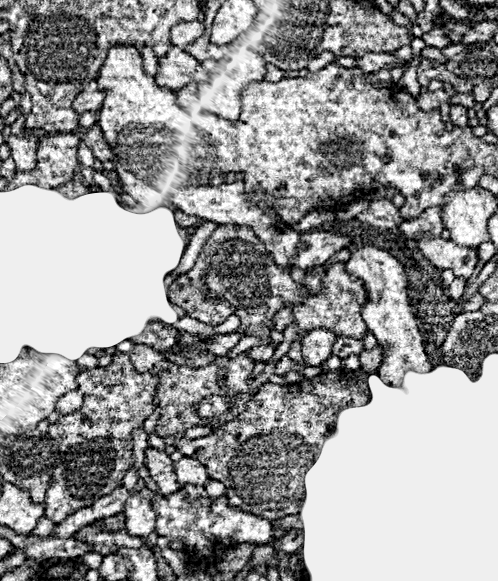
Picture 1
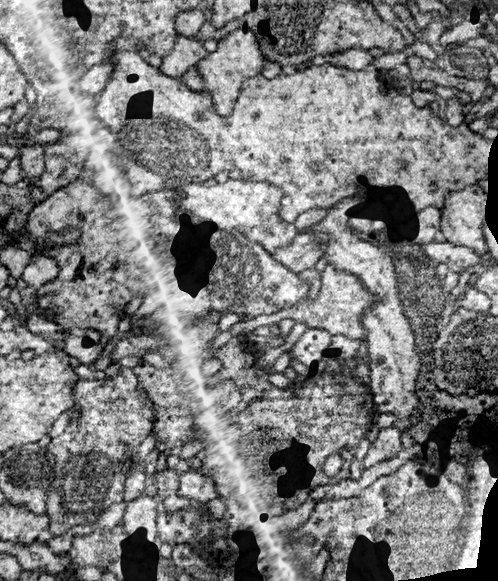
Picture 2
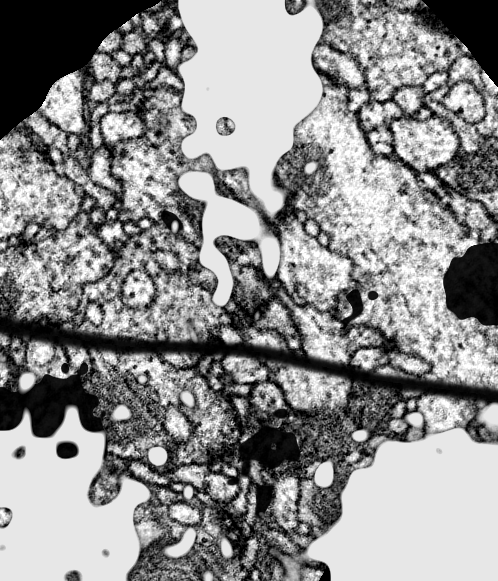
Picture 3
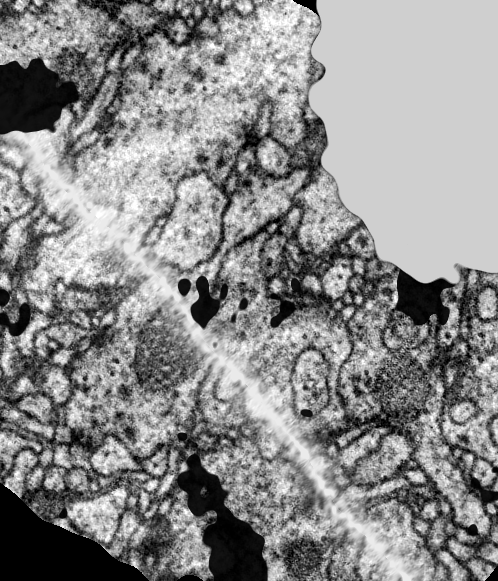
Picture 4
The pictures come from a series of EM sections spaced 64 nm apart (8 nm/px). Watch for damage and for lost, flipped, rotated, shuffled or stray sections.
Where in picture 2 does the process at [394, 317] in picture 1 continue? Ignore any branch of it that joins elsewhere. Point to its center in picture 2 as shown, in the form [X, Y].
[394, 365]

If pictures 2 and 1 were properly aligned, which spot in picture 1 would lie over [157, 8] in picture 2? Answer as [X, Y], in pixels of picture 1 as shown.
[158, 21]

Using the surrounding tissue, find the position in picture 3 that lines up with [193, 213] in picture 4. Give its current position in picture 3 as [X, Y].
[325, 274]

